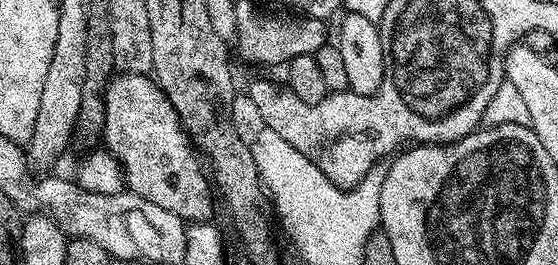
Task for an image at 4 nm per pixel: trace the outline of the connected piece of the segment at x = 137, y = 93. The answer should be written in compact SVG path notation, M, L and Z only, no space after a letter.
M117 73L110 78L105 89L103 147L117 158L121 172L125 174L126 188L132 194L159 205L159 209L167 209L175 213L180 219L189 223L204 223L214 218L212 215L215 191L211 186L210 176L189 136L186 135L185 128L181 125L181 118L175 113L171 101L149 75Z

